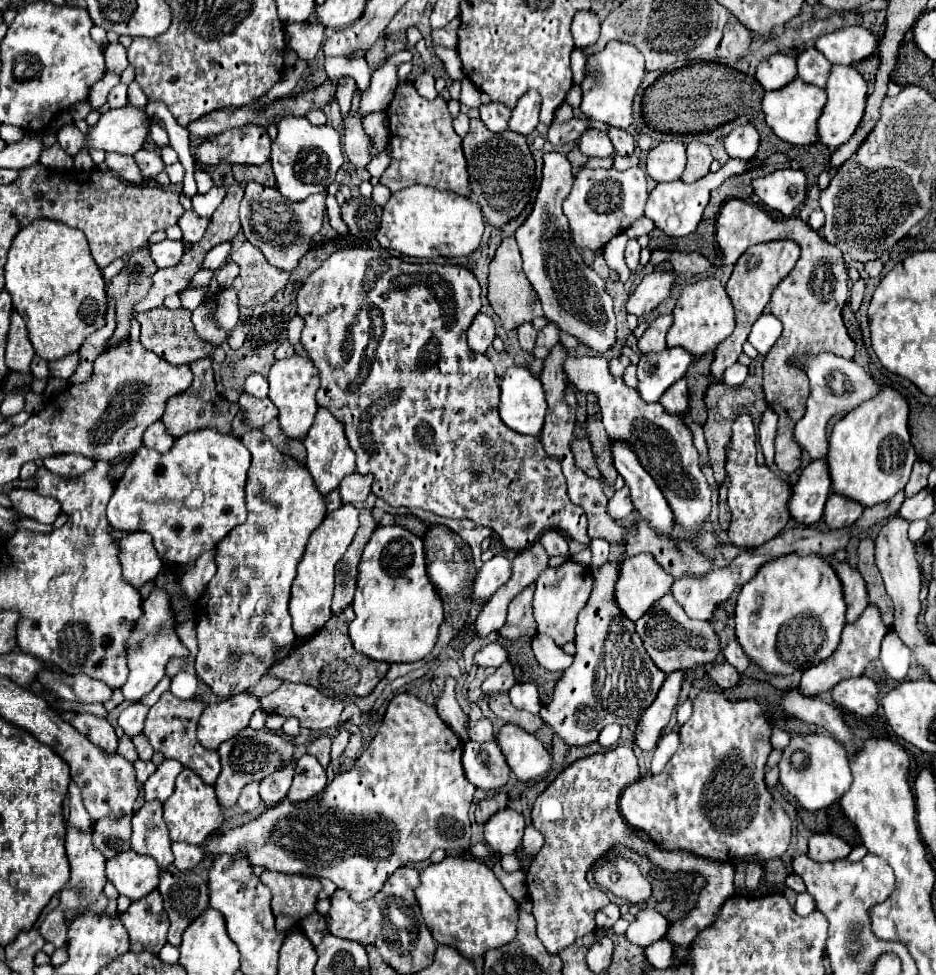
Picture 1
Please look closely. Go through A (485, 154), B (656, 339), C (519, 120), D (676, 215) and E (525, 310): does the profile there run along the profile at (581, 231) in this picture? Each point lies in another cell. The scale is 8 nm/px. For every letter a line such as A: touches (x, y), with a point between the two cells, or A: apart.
A: apart
B: apart
C: apart
D: touches (645, 203)
E: apart

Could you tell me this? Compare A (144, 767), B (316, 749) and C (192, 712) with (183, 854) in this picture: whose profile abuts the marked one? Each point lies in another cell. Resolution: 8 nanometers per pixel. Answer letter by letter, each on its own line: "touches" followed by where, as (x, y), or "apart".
A: apart
B: apart
C: apart

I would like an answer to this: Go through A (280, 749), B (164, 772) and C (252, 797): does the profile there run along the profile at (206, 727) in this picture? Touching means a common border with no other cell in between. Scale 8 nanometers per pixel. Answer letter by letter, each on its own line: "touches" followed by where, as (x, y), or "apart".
A: touches (232, 738)
B: apart
C: apart

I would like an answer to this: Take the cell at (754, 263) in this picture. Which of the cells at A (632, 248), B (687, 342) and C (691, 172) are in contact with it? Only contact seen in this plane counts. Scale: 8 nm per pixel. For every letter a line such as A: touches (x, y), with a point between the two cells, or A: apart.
A: apart
B: touches (733, 316)
C: apart

